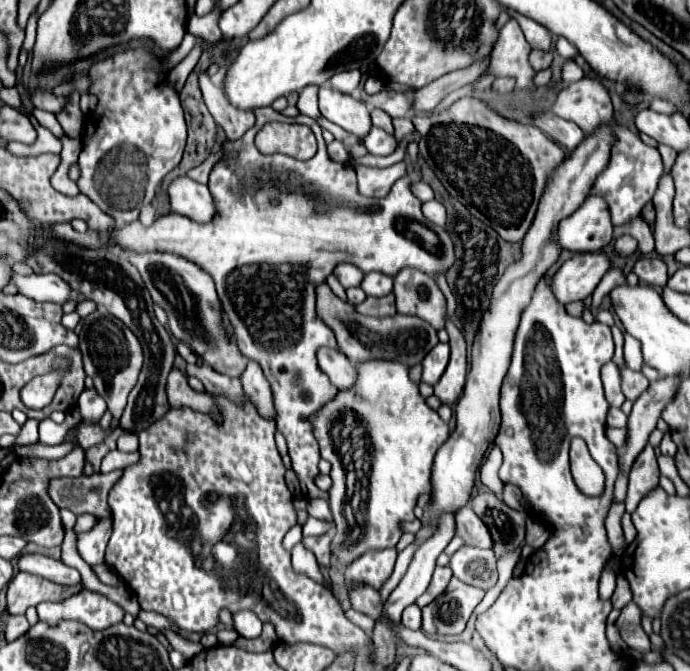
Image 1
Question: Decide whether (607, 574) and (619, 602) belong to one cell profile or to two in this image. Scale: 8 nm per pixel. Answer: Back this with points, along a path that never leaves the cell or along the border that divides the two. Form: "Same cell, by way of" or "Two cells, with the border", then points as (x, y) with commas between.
Two cells, with the border (611, 600), (612, 595), (614, 594), (614, 591), (617, 587), (616, 579), (617, 574), (619, 572)

